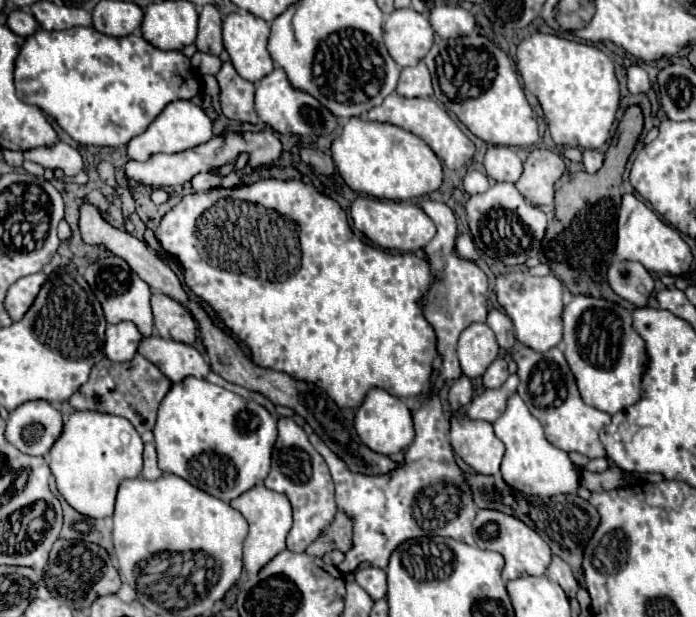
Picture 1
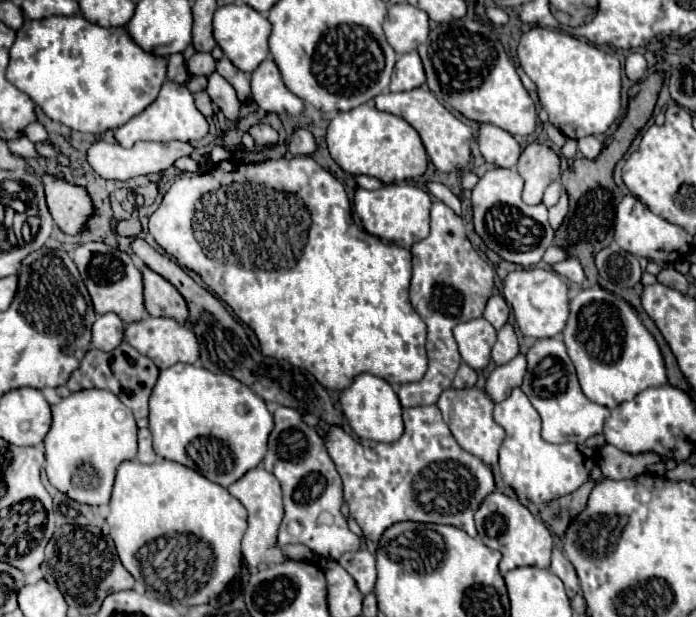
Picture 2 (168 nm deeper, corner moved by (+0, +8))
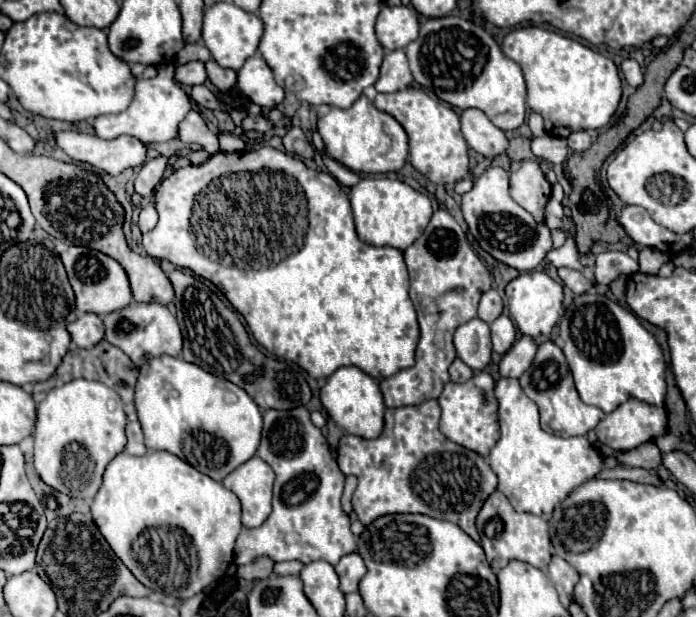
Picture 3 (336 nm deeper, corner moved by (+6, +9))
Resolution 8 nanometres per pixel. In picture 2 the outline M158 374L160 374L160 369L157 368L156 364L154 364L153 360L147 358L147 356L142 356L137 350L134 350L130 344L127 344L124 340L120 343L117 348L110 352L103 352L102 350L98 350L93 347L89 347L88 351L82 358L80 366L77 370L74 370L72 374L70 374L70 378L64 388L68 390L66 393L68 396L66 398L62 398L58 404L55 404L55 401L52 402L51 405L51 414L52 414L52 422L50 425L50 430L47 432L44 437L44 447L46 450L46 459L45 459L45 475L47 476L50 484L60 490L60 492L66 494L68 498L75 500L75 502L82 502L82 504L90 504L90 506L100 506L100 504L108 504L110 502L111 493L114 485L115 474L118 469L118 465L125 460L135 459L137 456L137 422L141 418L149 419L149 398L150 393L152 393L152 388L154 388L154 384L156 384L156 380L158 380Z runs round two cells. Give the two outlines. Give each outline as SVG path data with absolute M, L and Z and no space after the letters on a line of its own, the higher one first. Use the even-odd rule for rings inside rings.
M123 340L117 348L110 352L89 347L80 366L70 374L64 388L68 392L88 388L110 390L115 396L118 396L124 406L132 410L135 421L138 421L141 418L149 419L149 398L152 388L158 380L158 374L160 374L160 369L157 368L153 360L147 356L142 356Z
M88 388L77 390L76 392L68 392L66 393L68 396L66 398L62 398L58 404L55 404L55 401L52 402L51 405L51 414L52 414L52 422L50 425L50 430L47 432L44 437L44 447L46 450L46 459L45 459L45 475L47 476L50 484L60 490L60 492L66 494L68 498L75 500L75 502L82 502L82 504L90 504L90 506L100 506L100 504L108 504L110 502L111 493L114 485L115 474L118 469L118 465L125 460L135 459L137 456L137 422L135 421L135 417L133 416L132 410L130 408L124 406L121 400L118 399L118 396L115 396L113 392L110 390L98 389L98 388Z

